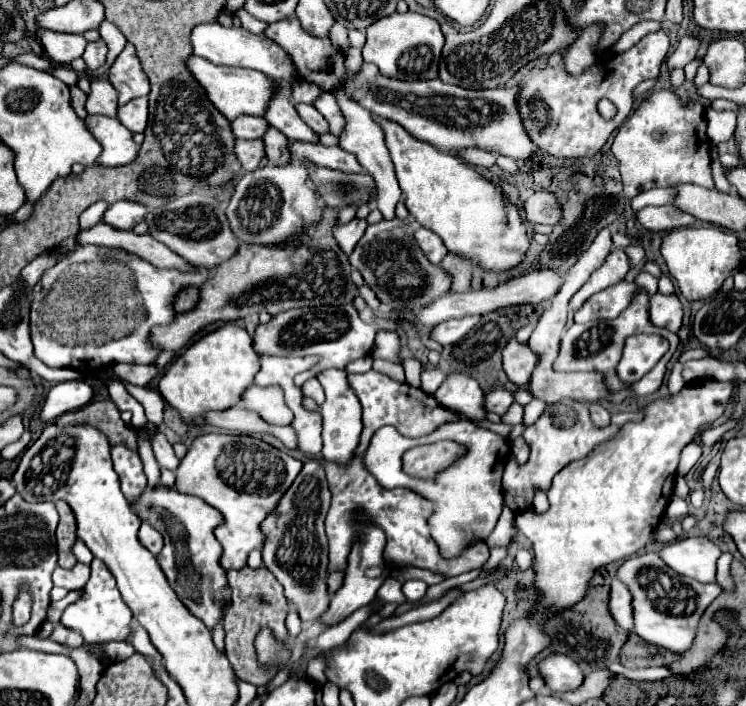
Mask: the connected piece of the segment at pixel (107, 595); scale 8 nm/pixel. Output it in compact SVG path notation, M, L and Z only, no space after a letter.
M96 557L92 560L90 569L89 582L83 586L85 596L79 602L71 604L63 612L61 624L69 630L77 630L87 644L103 644L103 642L111 642L111 640L129 640L129 636L133 634L133 628L131 628L133 616L131 616L131 610L127 608L127 604L121 600L121 594L117 590L113 574Z

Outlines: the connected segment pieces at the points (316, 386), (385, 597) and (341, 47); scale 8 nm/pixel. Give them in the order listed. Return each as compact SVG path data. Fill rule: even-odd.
M317 378L307 380L307 382L301 386L301 390L303 390L303 394L305 394L305 396L313 398L313 400L315 400L319 406L323 404L325 394L323 394L323 388L321 388L321 384L319 384L319 380L317 380Z
M387 578L387 582L383 583L383 586L377 590L377 598L383 600L385 604L409 604L405 594L402 592L402 583L395 578Z
M337 22L333 24L331 32L329 32L329 38L333 42L333 46L339 50L339 52L345 52L349 48L349 40L347 40L347 28L341 28Z

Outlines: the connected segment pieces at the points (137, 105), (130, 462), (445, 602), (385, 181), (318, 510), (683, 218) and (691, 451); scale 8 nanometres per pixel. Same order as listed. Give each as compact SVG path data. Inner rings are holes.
M135 98L125 106L119 106L117 118L131 132L143 132L147 126L147 98Z
M117 444L111 450L111 458L115 472L119 474L121 480L121 490L125 498L133 502L139 496L139 492L143 492L143 488L147 486L147 478L143 476L143 464L139 460L139 454L129 452L127 448L123 448L123 444Z
M457 587L452 588L446 594L447 595L443 596L437 601L426 605L413 607L413 609L405 612L400 616L381 621L377 625L373 626L373 631L376 633L384 633L395 630L407 624L428 620L438 616L447 606L449 606L449 604L461 596L461 592L457 590Z
M337 90L334 92L336 100L339 100L339 108L343 112L343 118L345 118L345 126L343 126L343 132L339 134L339 148L343 148L345 152L353 154L359 164L363 166L363 170L375 180L375 186L379 188L377 190L377 208L381 210L383 218L385 220L393 220L395 218L395 204L397 200L401 198L401 190L397 186L397 178L395 178L395 170L393 170L393 162L391 162L391 156L389 156L389 150L385 146L385 138L383 138L383 130L379 128L379 124L373 120L371 112L365 110L363 106L355 104L353 100L345 98L346 95L343 90Z
M305 462L295 482L289 486L279 504L261 524L261 530L265 534L265 542L261 548L263 564L283 584L285 598L297 606L297 612L305 624L319 620L319 616L327 610L329 604L329 594L325 586L327 536L323 528L329 500L331 492L327 486L323 464Z
M649 206L639 210L635 216L637 216L637 222L651 232L669 232L675 228L695 224L695 218L691 214L681 212L675 206Z
M695 442L695 444L689 444L689 446L681 452L681 462L679 462L681 474L687 474L699 458L701 458L701 446L699 446L697 442Z

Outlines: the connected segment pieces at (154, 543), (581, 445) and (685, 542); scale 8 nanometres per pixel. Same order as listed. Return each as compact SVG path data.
M141 524L141 528L139 528L139 540L141 540L141 544L147 548L147 550L151 550L153 554L157 554L161 548L163 548L163 536L157 532L157 530L153 530L149 524Z
M561 400L557 404L553 404L551 408L547 408L539 420L531 426L525 428L523 438L527 440L531 454L527 464L517 466L515 458L511 458L505 464L505 474L503 474L503 490L505 490L505 502L513 512L521 512L527 510L527 506L533 500L533 492L535 488L547 492L551 486L553 476L567 466L571 460L579 460L581 456L587 456L591 452L591 448L599 446L601 442L611 438L611 430L609 428L597 428L591 422L589 416L589 408L583 402L575 402L575 400Z
M705 536L683 538L677 542L665 544L659 556L677 574L683 574L707 584L707 582L715 582L717 558L721 556L721 548Z

